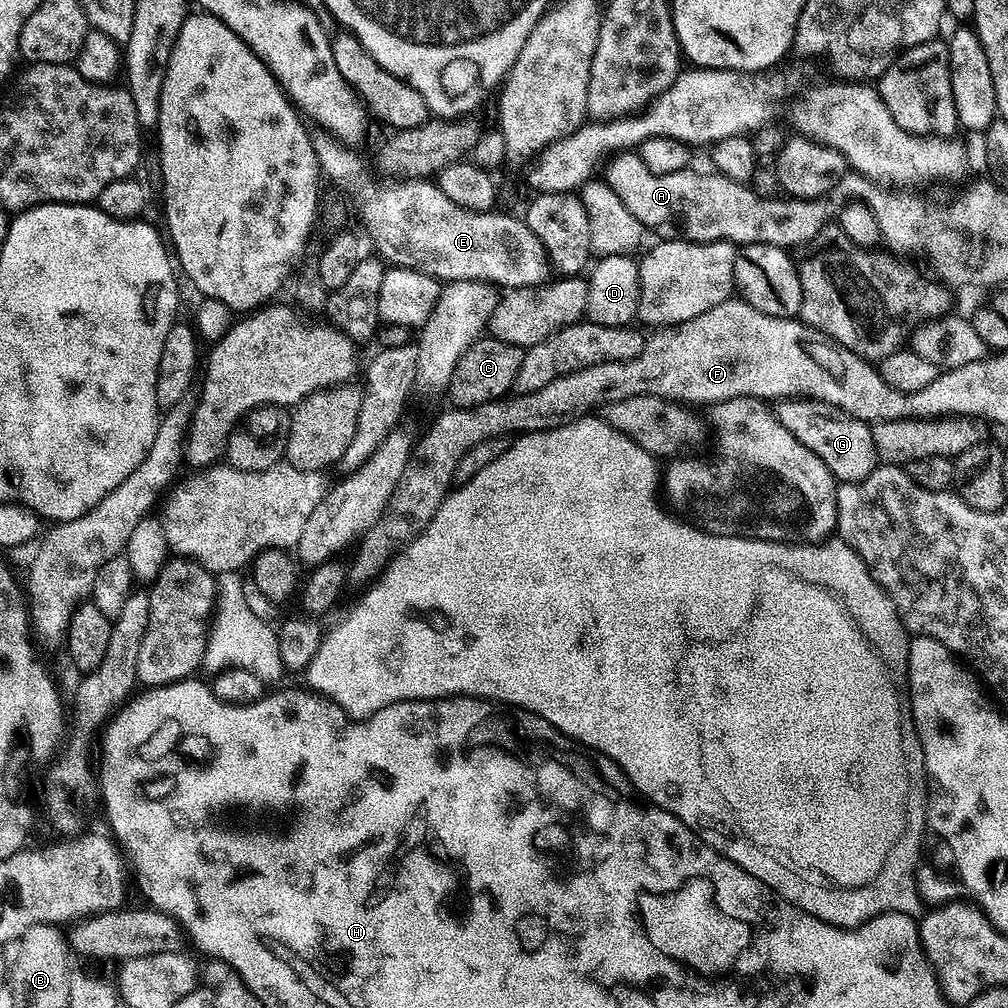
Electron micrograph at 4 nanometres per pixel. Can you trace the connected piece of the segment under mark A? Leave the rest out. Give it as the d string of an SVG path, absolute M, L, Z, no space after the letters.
M639 151L617 152L602 169L602 179L618 194L622 206L642 222L642 226L660 240L689 240L691 244L709 244L719 240L727 240L729 244L743 246L745 244L769 244L785 250L793 250L799 246L807 246L813 238L829 223L828 200L817 198L802 200L799 198L765 198L754 194L748 184L739 184L730 178L720 175L715 170L695 172L689 166L682 170L674 170L674 174L654 174L642 162Z

